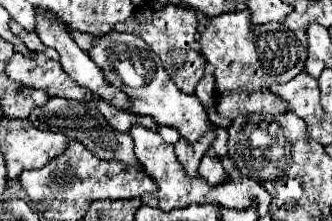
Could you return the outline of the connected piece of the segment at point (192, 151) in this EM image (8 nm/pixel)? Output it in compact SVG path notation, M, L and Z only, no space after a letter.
M207 133L207 137L199 139L195 145L189 145L185 139L179 139L175 143L175 153L177 153L177 159L181 161L181 165L185 165L185 171L189 175L197 175L197 165L199 165L199 159L201 155L205 153L209 141L213 139L213 133Z

